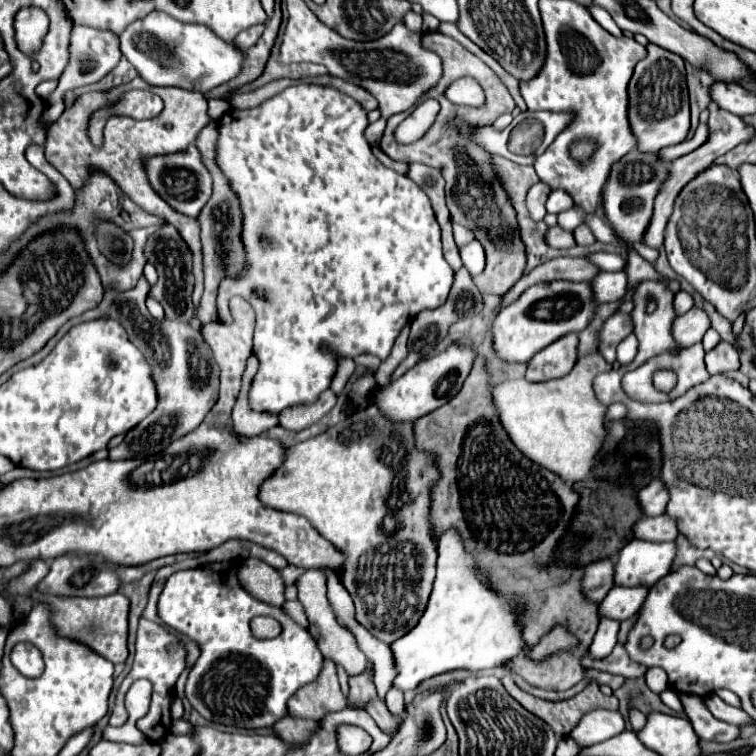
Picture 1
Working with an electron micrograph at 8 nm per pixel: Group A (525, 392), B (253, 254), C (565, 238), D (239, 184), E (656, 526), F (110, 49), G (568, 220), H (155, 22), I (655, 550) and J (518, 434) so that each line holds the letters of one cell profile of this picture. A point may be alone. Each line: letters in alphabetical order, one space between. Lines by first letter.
A J
B D
C
E
F
G
H
I

